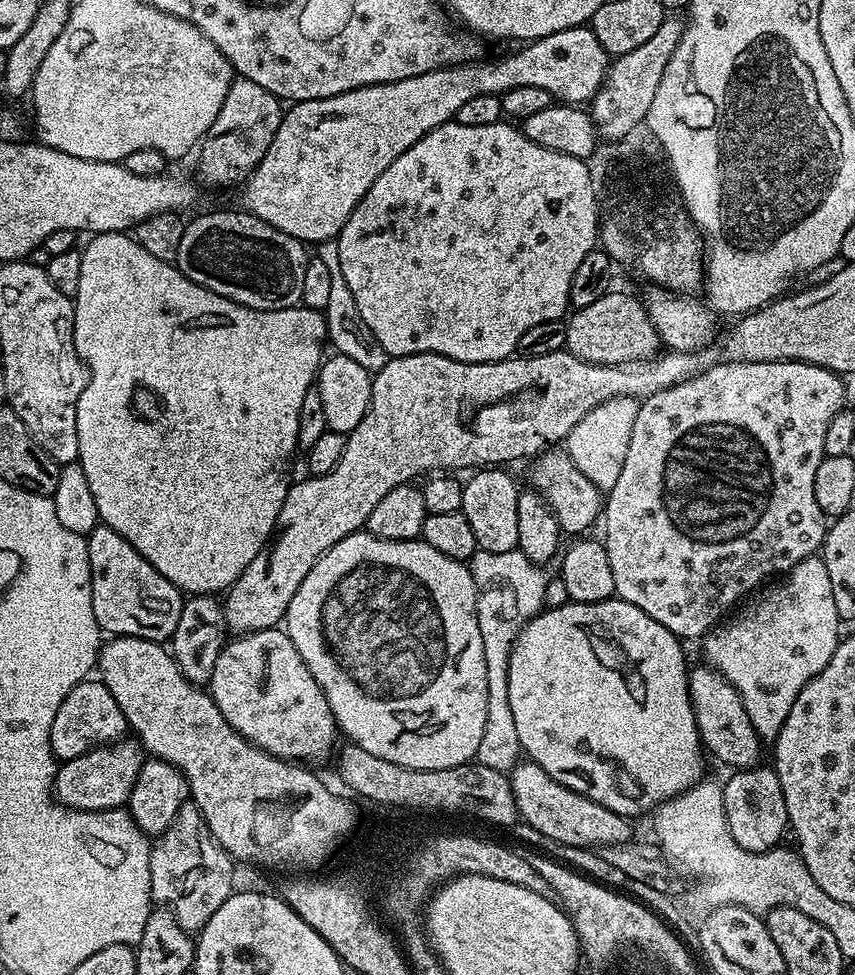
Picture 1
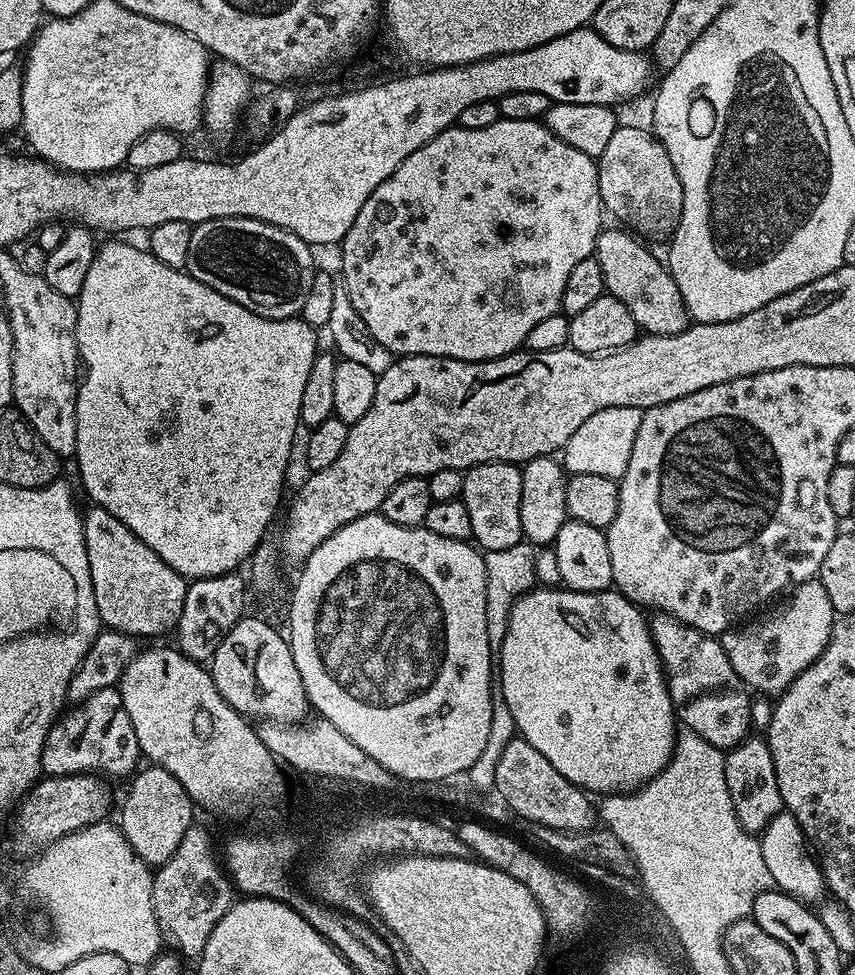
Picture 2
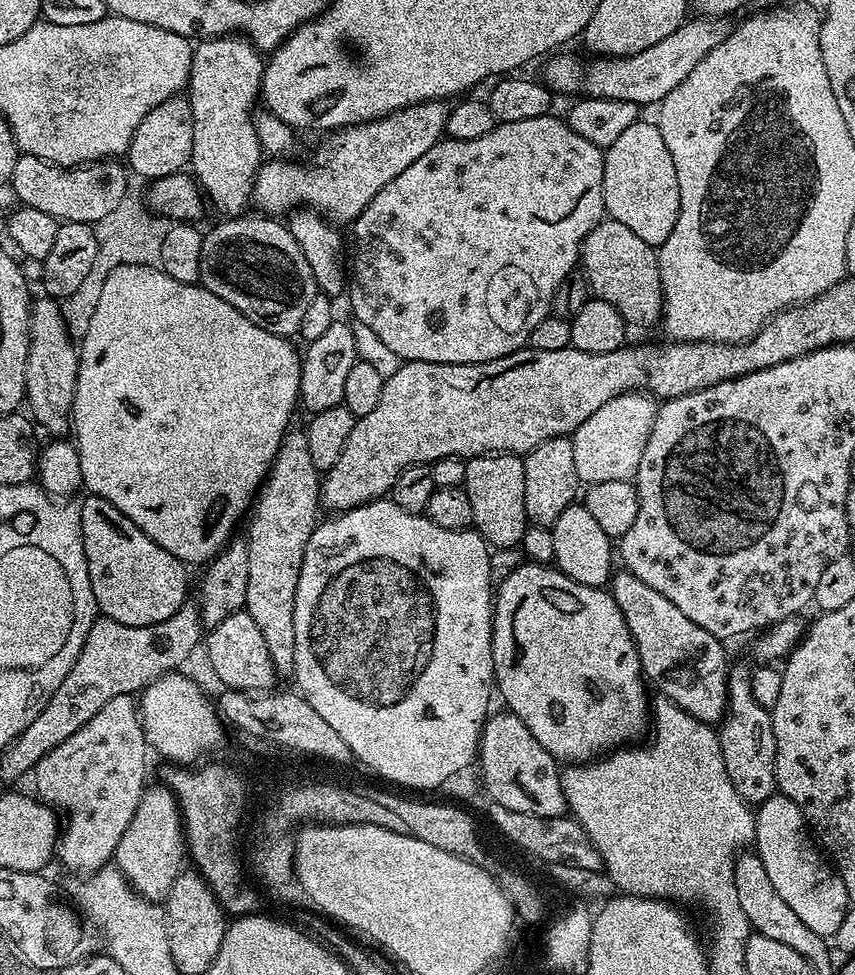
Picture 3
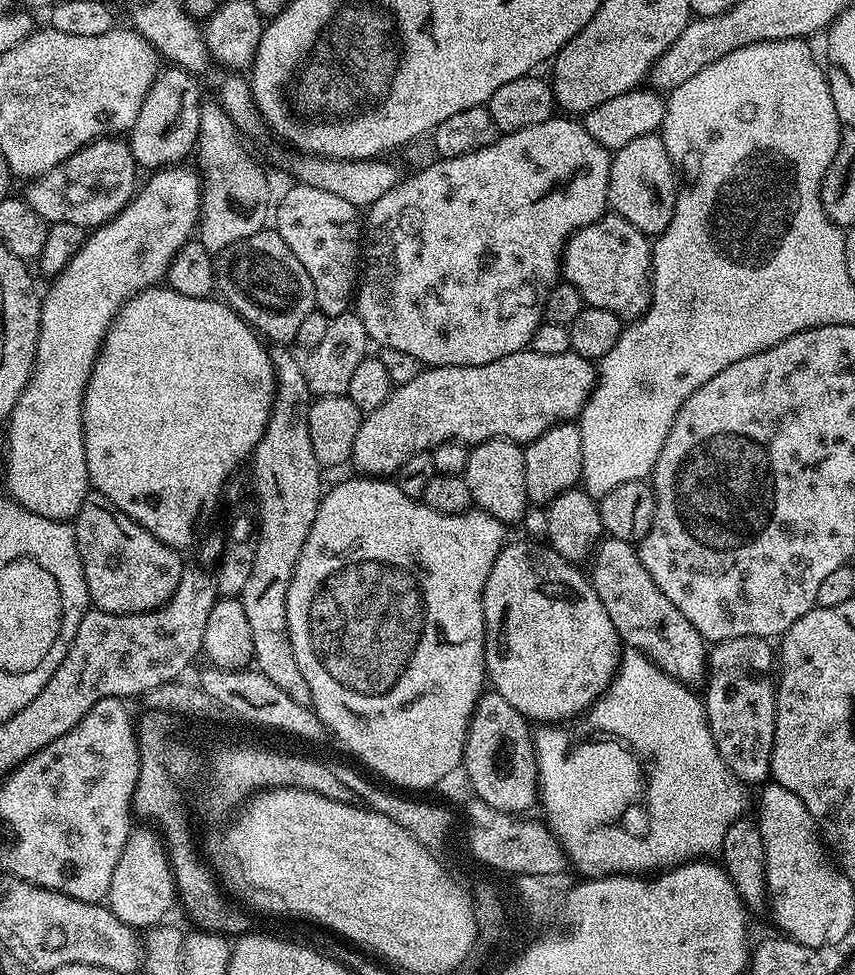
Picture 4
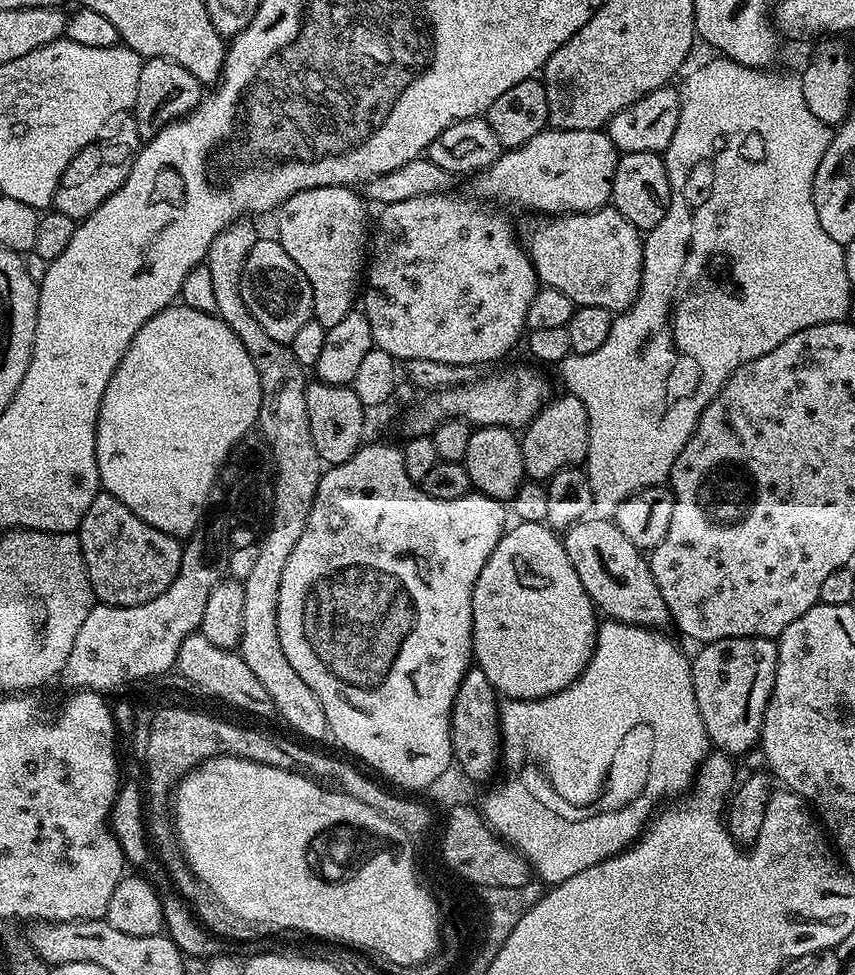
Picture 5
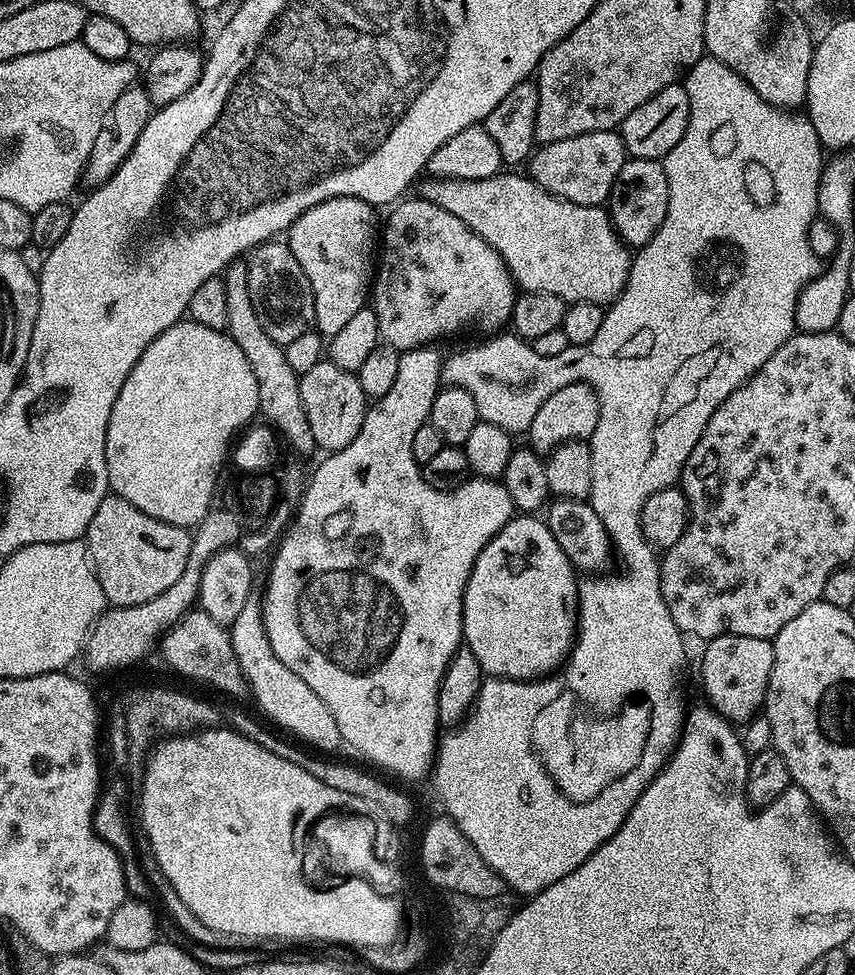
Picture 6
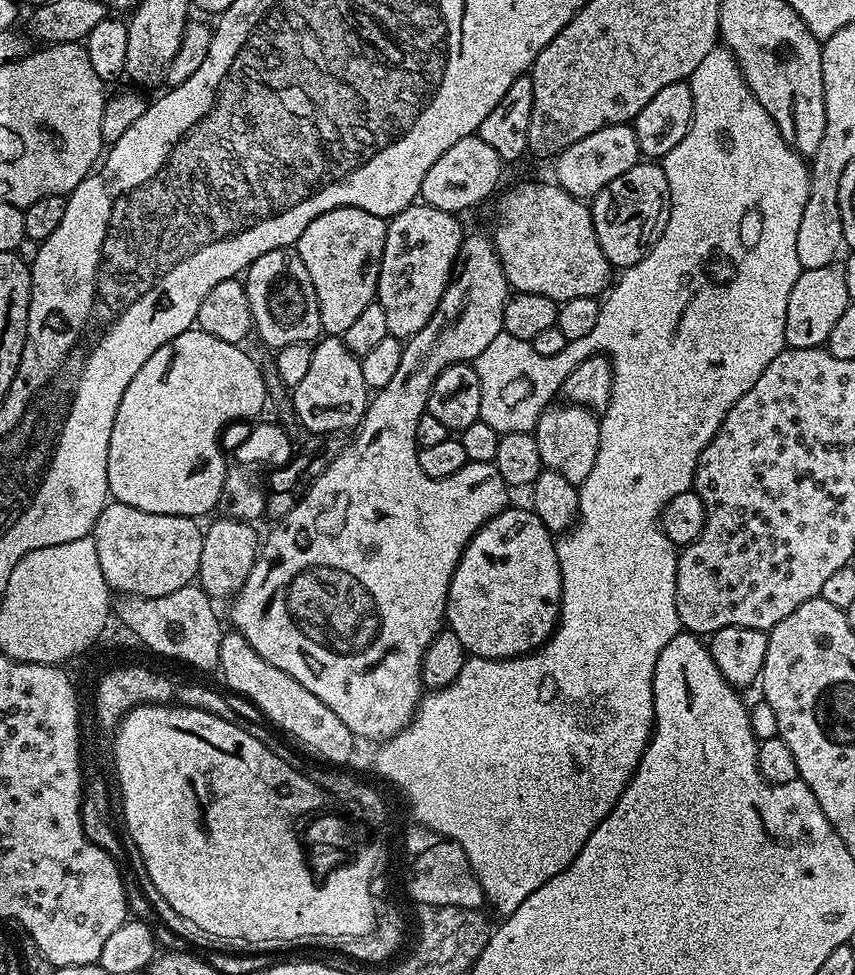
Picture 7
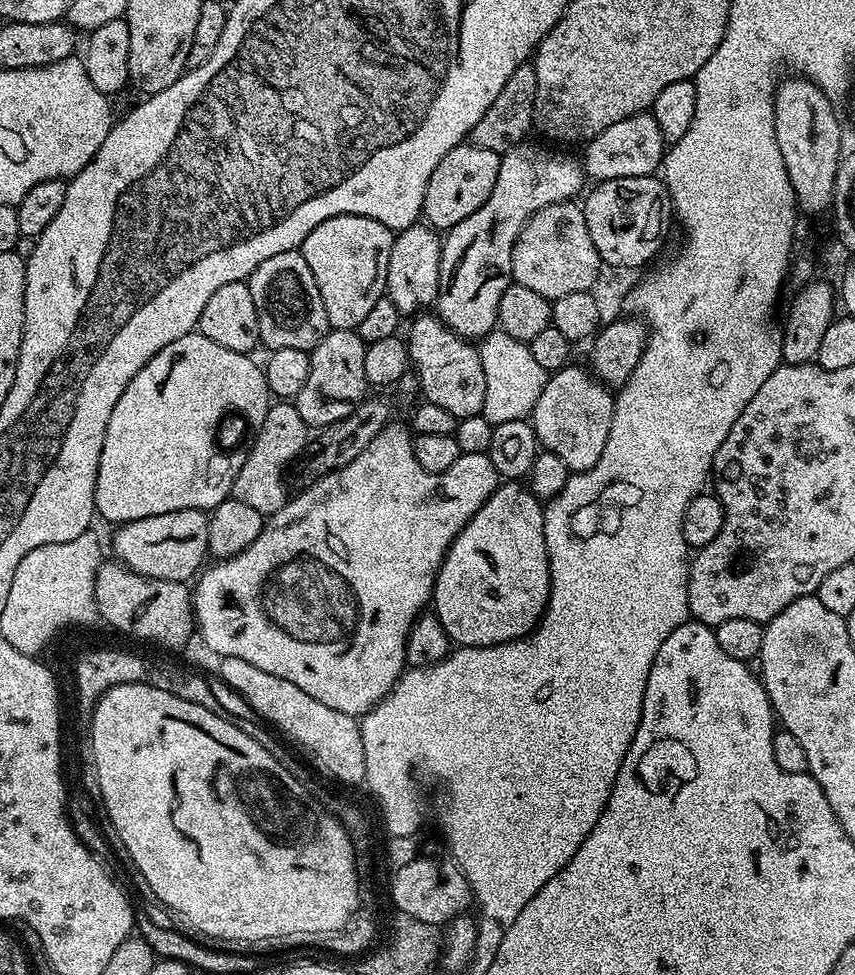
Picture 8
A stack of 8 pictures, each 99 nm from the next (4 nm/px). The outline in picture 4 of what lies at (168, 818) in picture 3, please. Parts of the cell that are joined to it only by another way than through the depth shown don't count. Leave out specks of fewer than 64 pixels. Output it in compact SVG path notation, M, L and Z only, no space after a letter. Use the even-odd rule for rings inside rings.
M148 826L137 827L128 835L122 858L118 858L118 866L114 866L114 878L110 878L110 890L106 897L107 907L118 919L126 922L126 926L151 930L163 921L160 919L171 910L172 904L174 908L177 900L176 883L168 865L168 849L161 833Z

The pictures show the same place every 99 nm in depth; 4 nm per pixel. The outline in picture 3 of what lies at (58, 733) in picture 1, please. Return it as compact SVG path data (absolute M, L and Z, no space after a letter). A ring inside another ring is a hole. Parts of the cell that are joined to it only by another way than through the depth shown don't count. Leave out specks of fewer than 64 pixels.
M119 696L110 698L110 702L106 702L106 706L102 706L102 710L98 710L98 714L94 714L94 718L90 718L90 722L86 722L86 726L82 726L82 730L74 730L74 734L70 734L70 738L66 738L66 742L58 742L58 746L54 746L54 750L50 750L50 754L46 754L36 763L36 767L30 773L31 779L36 779L37 793L35 792L35 795L43 803L59 810L62 816L62 811L64 811L64 816L68 819L68 825L65 828L63 825L62 835L59 837L54 852L58 860L61 860L70 871L91 874L100 868L109 867L110 861L115 857L118 842L122 842L122 834L126 834L126 826L130 826L130 818L134 818L134 810L138 808L138 802L144 793L146 787L144 771L148 768L148 756L150 757L150 749L148 743L144 741L144 728L140 725L137 701L132 696Z

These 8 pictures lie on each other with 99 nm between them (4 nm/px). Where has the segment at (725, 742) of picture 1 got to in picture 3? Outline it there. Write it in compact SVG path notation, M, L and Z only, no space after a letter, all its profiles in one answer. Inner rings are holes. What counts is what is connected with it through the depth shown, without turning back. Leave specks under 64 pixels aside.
M620 570L613 575L610 581L610 591L614 602L622 610L622 618L626 618L626 626L636 643L638 658L640 659L641 673L649 685L660 691L659 695L663 699L674 702L686 714L698 718L703 724L713 726L719 725L723 721L728 710L728 670L730 659L724 653L725 645L715 636L702 626L694 626L670 598L665 598L663 594L658 594L658 590L650 590L642 578L634 578L627 570Z

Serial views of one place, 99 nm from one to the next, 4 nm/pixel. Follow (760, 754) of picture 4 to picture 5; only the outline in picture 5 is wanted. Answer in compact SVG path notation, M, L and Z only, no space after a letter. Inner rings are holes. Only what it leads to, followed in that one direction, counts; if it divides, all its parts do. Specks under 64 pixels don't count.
M735 636L734 638L722 638L721 640L709 640L703 645L704 648L695 657L691 657L690 663L692 665L692 681L694 682L694 698L698 698L698 714L702 714L702 722L708 731L709 741L713 745L716 744L721 753L727 754L733 758L739 758L743 752L748 752L753 747L754 749L760 742L760 731L764 725L766 718L766 710L768 709L768 699L772 693L774 686L774 678L776 677L776 646L777 641L767 636Z

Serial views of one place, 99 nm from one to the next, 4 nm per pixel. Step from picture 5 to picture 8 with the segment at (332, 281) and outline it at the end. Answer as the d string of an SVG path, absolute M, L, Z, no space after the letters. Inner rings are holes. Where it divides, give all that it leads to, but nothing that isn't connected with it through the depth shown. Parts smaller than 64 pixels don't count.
M335 216L310 230L302 251L310 274L314 274L314 282L318 282L329 329L355 330L374 302L385 299L386 270L390 266L393 239L392 229L365 216Z

